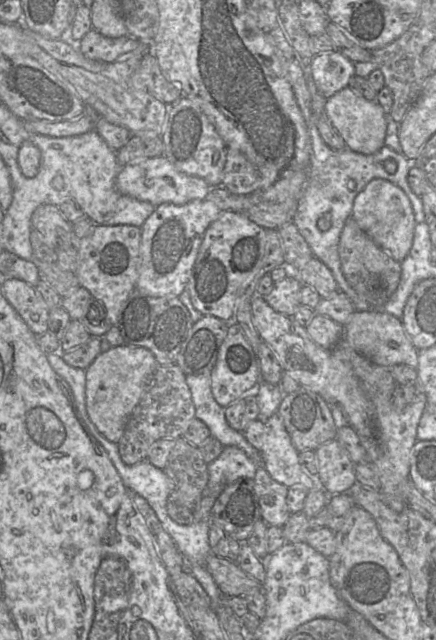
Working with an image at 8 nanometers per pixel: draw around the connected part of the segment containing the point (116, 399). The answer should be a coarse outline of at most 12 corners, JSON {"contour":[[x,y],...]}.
{"contour":[[111,347],[85,370],[89,420],[118,443],[158,367]]}

